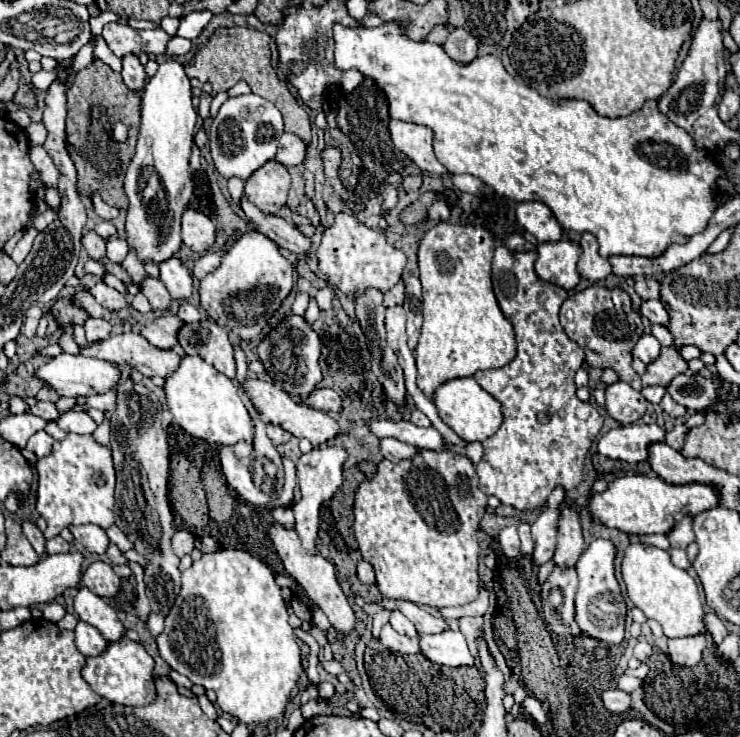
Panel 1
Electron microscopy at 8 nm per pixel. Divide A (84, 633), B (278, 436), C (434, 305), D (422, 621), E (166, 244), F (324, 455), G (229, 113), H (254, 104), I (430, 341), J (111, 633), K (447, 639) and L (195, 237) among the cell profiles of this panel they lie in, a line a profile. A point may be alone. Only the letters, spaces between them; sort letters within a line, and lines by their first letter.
A
B
C I
D
E
F
G H
J
K
L

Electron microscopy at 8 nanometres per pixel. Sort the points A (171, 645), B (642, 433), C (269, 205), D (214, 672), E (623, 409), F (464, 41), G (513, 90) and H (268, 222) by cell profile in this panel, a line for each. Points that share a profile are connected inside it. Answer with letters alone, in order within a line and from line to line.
A D
B
C
E
F
G
H

